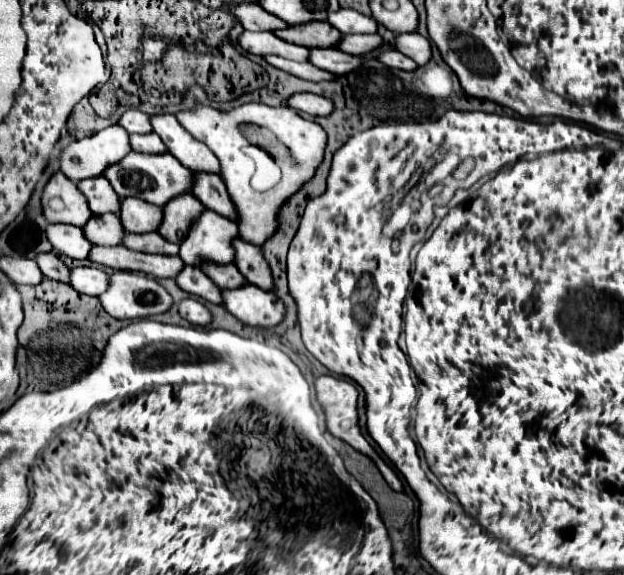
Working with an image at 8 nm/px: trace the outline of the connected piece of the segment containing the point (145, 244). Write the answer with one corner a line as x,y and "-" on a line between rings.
153,231
153,233
125,233
123,245
133,251
161,253
161,255
177,255
177,249
179,249
179,245
165,241
157,231

